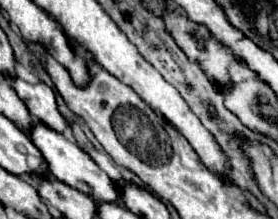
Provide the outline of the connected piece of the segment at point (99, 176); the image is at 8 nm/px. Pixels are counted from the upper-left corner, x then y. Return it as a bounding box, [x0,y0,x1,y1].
[27,122,119,202]

